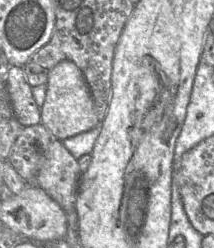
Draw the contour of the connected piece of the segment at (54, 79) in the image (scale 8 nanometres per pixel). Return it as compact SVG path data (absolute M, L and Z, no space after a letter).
M64 60L48 71L45 101L40 108L41 123L52 136L60 141L89 131L101 124L93 106L93 99L79 67L72 61Z

